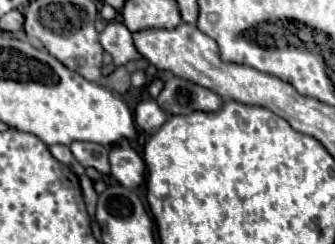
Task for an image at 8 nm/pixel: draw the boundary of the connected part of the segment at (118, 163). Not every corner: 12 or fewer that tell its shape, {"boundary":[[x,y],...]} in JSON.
{"boundary":[[128,145],[110,149],[112,177],[128,189],[144,185],[146,165]]}

